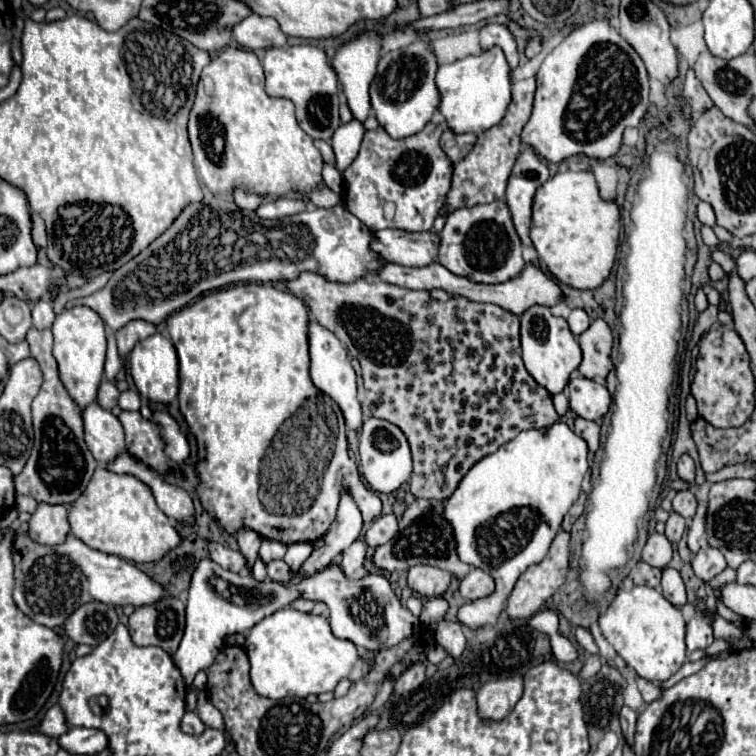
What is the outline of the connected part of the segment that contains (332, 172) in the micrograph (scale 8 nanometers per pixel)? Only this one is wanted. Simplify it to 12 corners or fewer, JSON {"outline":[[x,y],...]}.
{"outline":[[333,165],[323,167],[323,183],[343,195],[343,177]]}

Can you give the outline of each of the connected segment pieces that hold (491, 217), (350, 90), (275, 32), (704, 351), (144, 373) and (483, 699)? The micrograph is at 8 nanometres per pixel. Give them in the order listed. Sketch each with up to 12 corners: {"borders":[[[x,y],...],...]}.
{"borders":[[[505,199],[451,211],[439,263],[477,283],[525,267]],[[365,29],[331,59],[353,117],[371,111],[383,35]],[[249,15],[231,33],[251,51],[287,45],[271,17]],[[733,327],[701,339],[691,393],[713,427],[755,409],[749,353]],[[155,333],[131,353],[143,397],[169,405],[179,389],[171,339]],[[523,677],[491,679],[477,691],[483,721],[501,721],[523,693]]]}

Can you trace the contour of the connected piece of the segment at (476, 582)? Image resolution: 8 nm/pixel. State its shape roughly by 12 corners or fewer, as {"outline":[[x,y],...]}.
{"outline":[[471,569],[459,585],[467,601],[489,597],[495,581],[483,569]]}

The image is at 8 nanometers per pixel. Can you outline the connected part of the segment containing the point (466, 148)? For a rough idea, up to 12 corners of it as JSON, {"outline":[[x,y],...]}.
{"outline":[[445,129],[441,147],[453,163],[475,145],[475,133]]}

